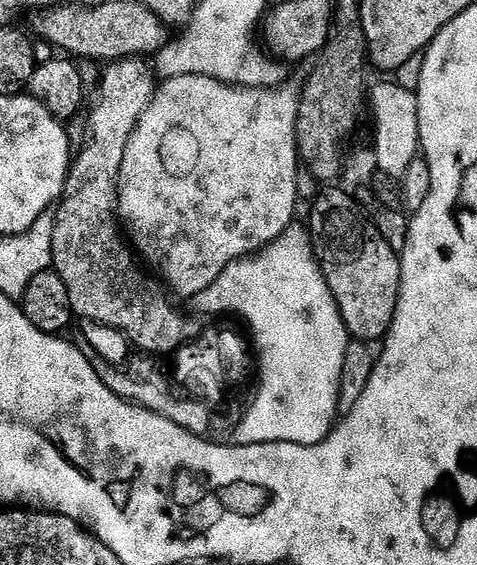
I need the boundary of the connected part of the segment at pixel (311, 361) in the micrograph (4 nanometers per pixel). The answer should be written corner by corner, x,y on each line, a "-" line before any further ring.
290,226
253,256
233,261
205,291
208,310
236,310
244,314
256,330
264,378
256,406
268,410
268,418
260,422
260,438
273,438
276,443
286,443
286,438
288,443
294,443
294,438
304,438
306,446
316,446
328,437
339,411
338,398
350,335
312,251
309,233
298,226

